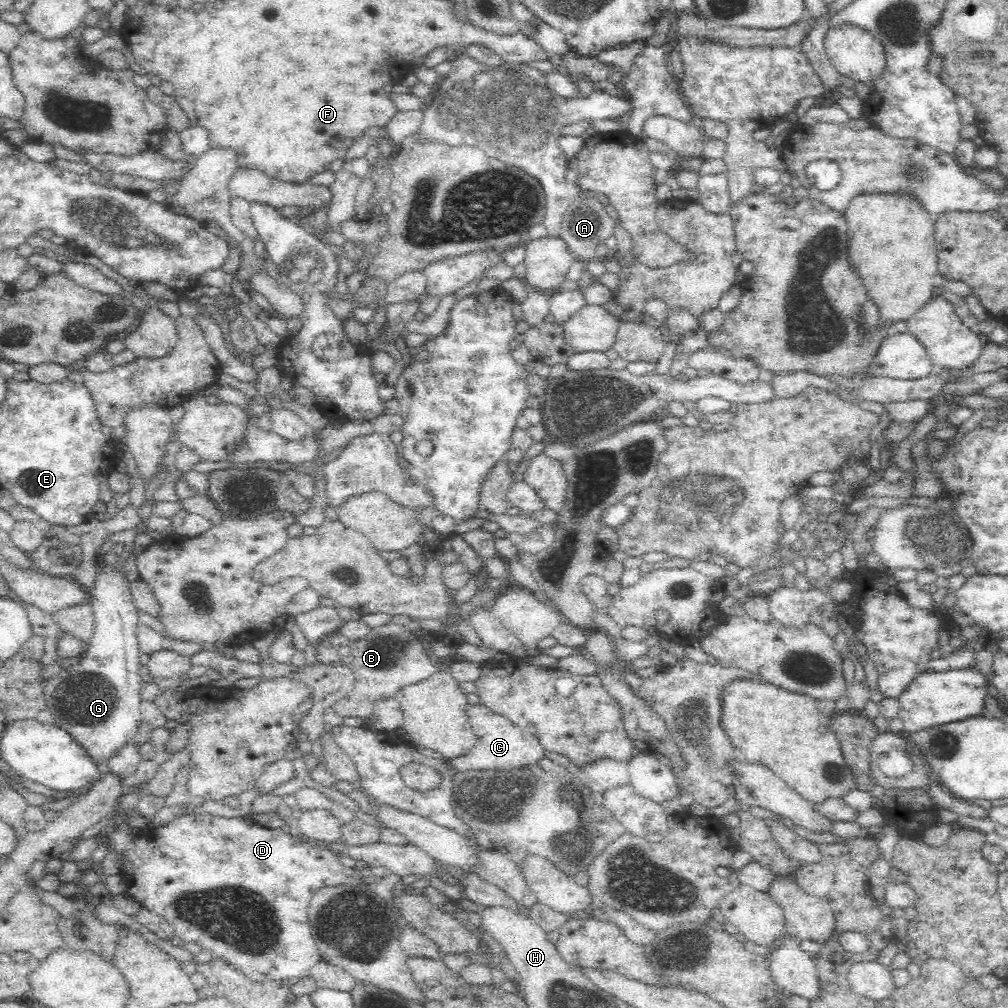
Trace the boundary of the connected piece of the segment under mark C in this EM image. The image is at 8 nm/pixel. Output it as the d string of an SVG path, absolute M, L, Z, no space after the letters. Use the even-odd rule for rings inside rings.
M482 703L472 704L466 710L472 730L477 736L477 744L470 752L455 756L449 760L449 765L456 772L468 770L516 770L526 766L536 766L546 752L539 738L522 730L505 716L492 712Z

